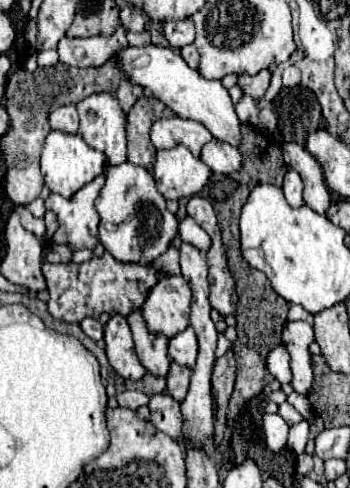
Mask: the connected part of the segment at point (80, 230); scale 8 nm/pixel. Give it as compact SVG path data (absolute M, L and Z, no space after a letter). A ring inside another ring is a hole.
M105 175L95 177L75 195L65 199L59 193L51 193L45 207L55 211L59 217L59 229L51 237L53 243L67 243L71 249L93 249L97 243L99 213L95 209L95 199L105 185Z

